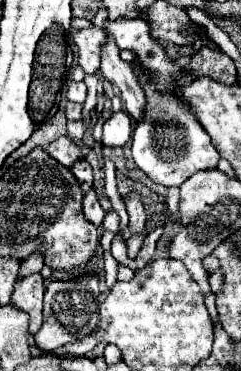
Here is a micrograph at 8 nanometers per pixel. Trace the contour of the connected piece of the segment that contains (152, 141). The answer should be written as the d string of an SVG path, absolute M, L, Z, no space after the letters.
M119 18L107 20L105 32L113 36L119 50L137 52L137 60L145 64L147 70L153 70L153 82L145 88L147 108L143 122L137 122L131 138L131 154L135 164L157 184L163 186L181 186L189 176L199 170L215 168L219 162L219 152L213 146L209 134L201 128L199 120L191 116L191 112L171 98L171 90L177 86L177 76L183 72L175 62L171 62L163 50L163 46L149 36L149 28L145 28L145 20L141 18Z

